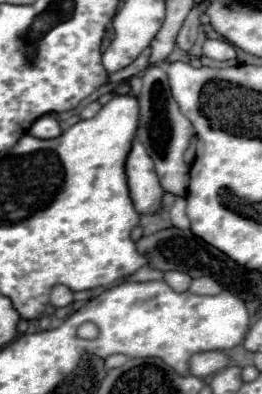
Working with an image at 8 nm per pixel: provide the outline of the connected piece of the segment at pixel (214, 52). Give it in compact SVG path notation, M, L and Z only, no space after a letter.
M207 39L203 43L203 55L205 57L211 57L215 61L229 61L237 55L235 47L227 41L221 41L221 39Z

